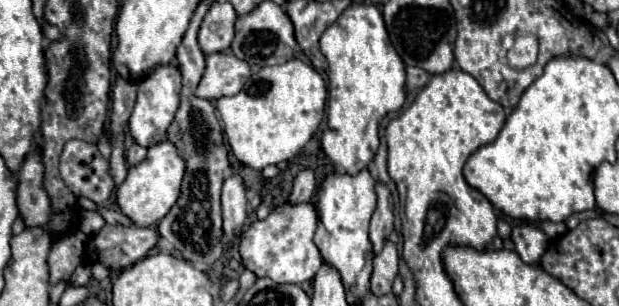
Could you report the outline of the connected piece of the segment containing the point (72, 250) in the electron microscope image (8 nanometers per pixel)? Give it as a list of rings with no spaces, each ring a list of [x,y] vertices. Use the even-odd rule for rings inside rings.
[[[75,232],[69,234],[57,242],[53,242],[47,264],[49,264],[49,284],[55,286],[55,282],[69,280],[73,270],[83,262],[85,258],[85,234]]]

